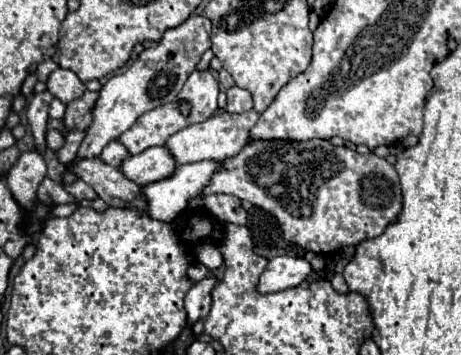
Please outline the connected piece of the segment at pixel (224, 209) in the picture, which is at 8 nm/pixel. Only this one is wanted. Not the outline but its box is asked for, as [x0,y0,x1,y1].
[204,195,248,225]

